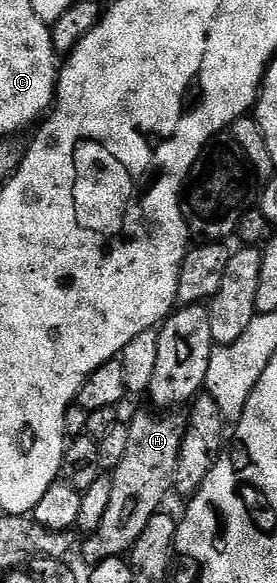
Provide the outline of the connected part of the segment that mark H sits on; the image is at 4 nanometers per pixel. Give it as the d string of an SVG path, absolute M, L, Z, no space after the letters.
M182 412L154 413L158 414L138 414L134 422L129 423L128 452L124 452L124 460L120 460L117 469L117 473L122 474L122 482L114 482L112 500L108 500L108 512L104 512L100 528L89 535L82 546L82 558L89 564L129 555L144 528L148 528L148 520L152 520L152 516L163 509L162 501L166 493L174 490L174 477L178 471L188 418Z

